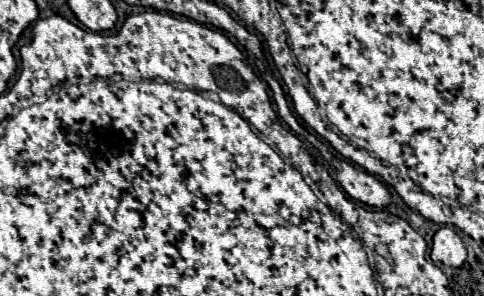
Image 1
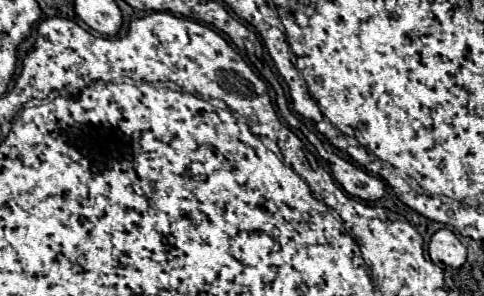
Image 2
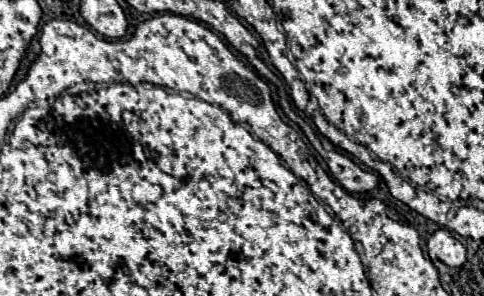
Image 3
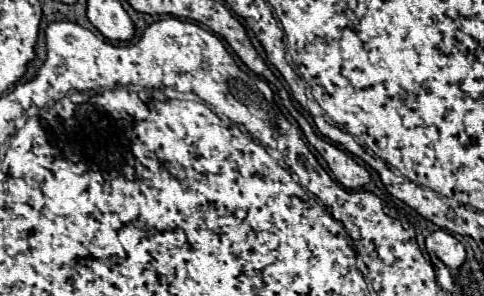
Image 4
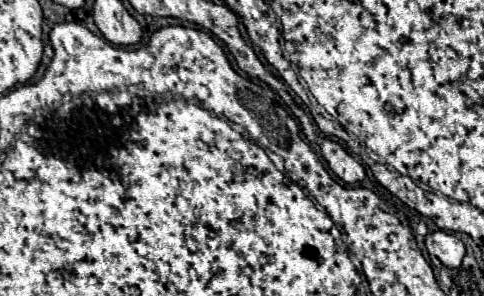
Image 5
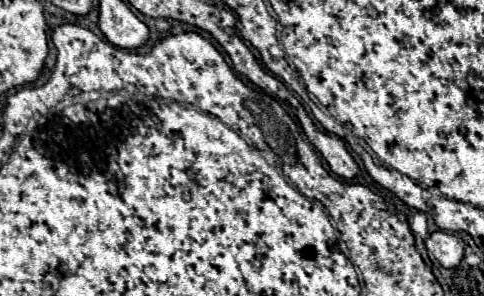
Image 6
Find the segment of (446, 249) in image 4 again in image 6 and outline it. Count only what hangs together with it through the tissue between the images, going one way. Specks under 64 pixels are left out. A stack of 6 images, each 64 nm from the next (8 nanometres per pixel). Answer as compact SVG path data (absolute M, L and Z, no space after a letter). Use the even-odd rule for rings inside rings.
M436 230L434 234L428 236L426 248L428 248L428 256L438 260L444 268L456 268L464 256L462 238L442 230Z

